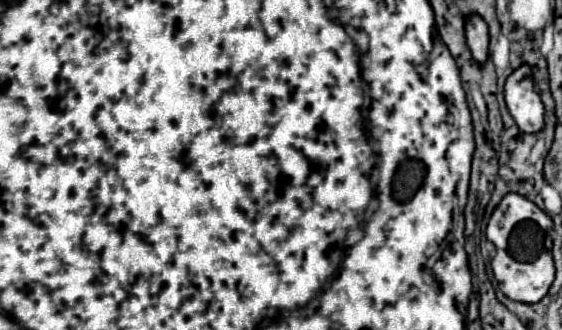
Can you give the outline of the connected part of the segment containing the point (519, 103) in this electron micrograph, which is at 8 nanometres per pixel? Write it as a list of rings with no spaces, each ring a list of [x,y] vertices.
[[[520,65],[506,79],[504,99],[510,115],[524,133],[538,133],[544,127],[544,105],[534,89],[530,65]]]

